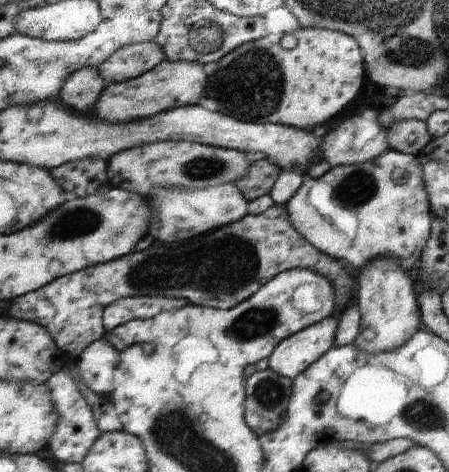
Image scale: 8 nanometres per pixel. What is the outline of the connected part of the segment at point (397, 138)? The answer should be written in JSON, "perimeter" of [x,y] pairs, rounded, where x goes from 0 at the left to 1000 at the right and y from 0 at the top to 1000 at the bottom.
{"perimeter":[[[913,252],[878,261],[862,278],[864,311],[898,326],[927,331],[964,292],[955,286],[949,256]]]}

